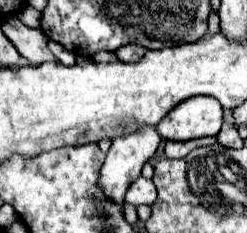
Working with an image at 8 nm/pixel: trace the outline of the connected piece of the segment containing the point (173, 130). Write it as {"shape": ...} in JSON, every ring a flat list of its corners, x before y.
{"shape":[[190,97,186,103,178,103,166,119,162,119,156,131,162,139,190,141,198,137,218,135,222,127,222,105,214,97]]}

